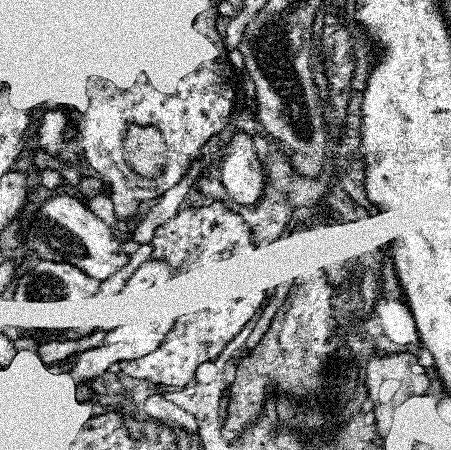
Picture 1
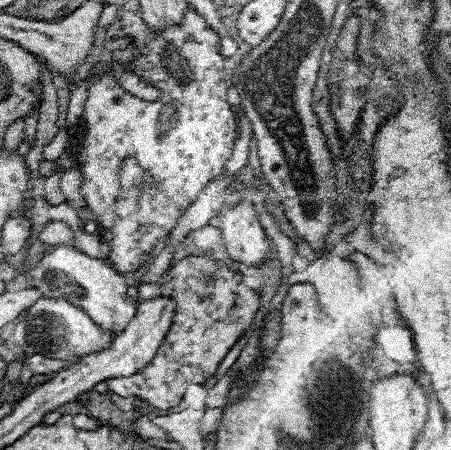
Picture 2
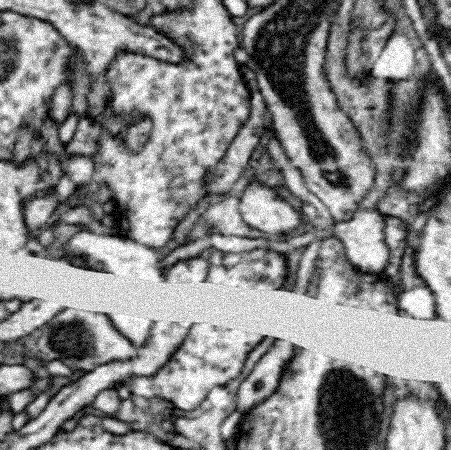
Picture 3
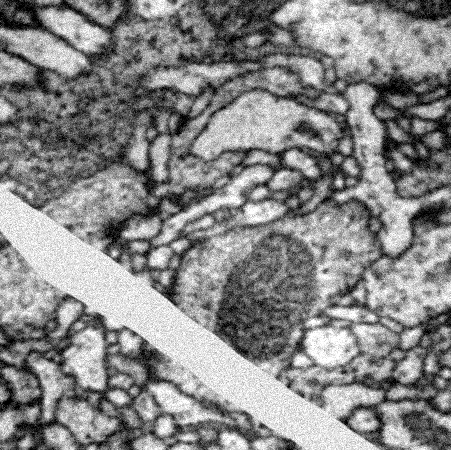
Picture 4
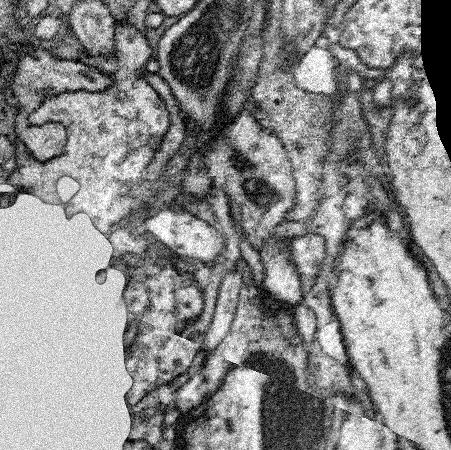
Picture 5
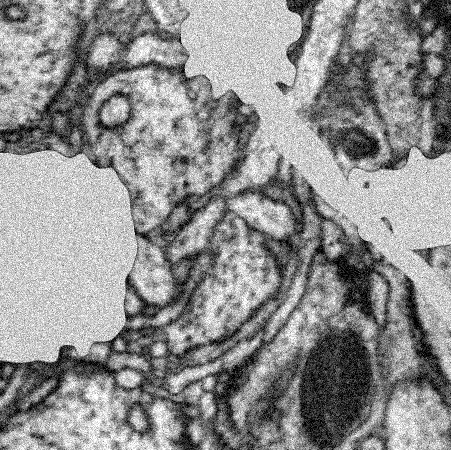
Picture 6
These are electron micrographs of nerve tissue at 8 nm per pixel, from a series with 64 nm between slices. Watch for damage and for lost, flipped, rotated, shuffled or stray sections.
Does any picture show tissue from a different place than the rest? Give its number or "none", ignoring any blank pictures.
4

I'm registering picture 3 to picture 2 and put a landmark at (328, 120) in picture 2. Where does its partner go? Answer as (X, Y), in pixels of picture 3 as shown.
(339, 87)

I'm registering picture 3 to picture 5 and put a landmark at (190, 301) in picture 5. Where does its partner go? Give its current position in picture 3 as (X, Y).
(279, 278)

